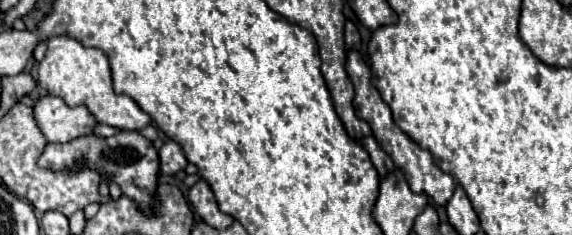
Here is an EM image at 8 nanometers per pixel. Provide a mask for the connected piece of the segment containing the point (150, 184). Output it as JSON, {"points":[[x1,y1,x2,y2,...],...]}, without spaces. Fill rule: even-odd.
{"points":[[120,130,112,138,98,138,94,134,88,134,70,140,66,144,46,144,44,152,38,156,38,164,54,172,62,172,62,170,76,172,80,170,80,166,86,164,86,168,98,172,102,178,116,182,122,194,128,196,130,200,136,200,136,204,140,204,144,212,148,212,148,208,152,206,152,192,156,192,158,174,160,174,160,158,154,144,148,138,144,138,140,132,130,132,130,130]]}

